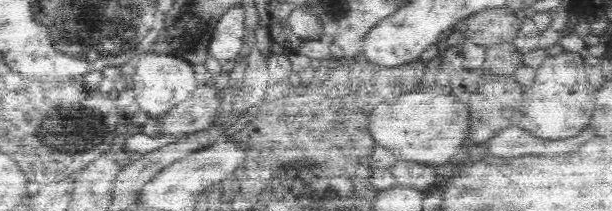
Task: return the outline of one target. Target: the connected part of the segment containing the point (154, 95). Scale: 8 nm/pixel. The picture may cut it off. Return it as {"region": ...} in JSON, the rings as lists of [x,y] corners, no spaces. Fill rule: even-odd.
{"region":[[[153,52],[140,54],[132,79],[134,85],[131,93],[137,97],[134,101],[138,108],[145,111],[149,117],[161,117],[161,119],[167,116],[178,103],[185,101],[199,86],[192,64],[169,55]]]}

